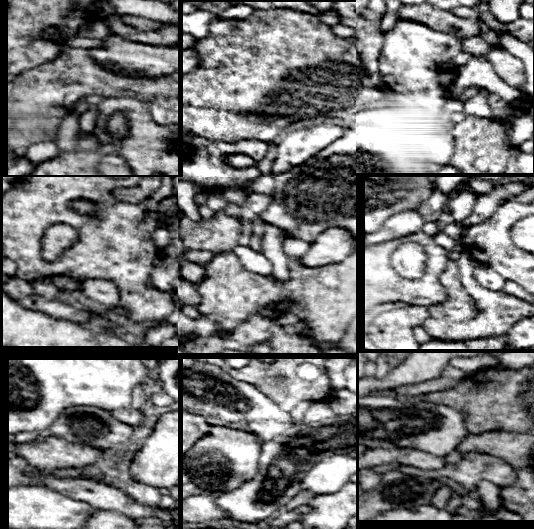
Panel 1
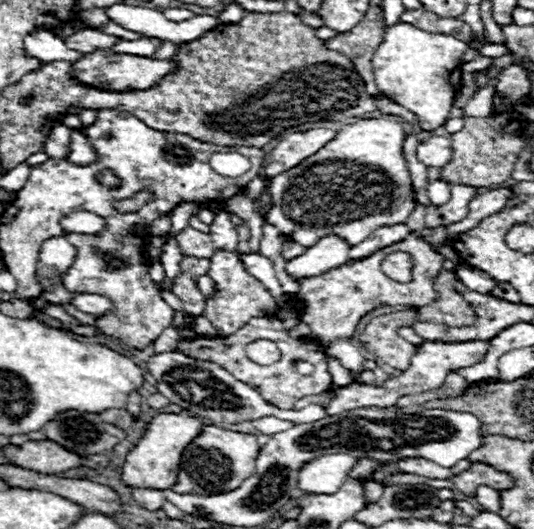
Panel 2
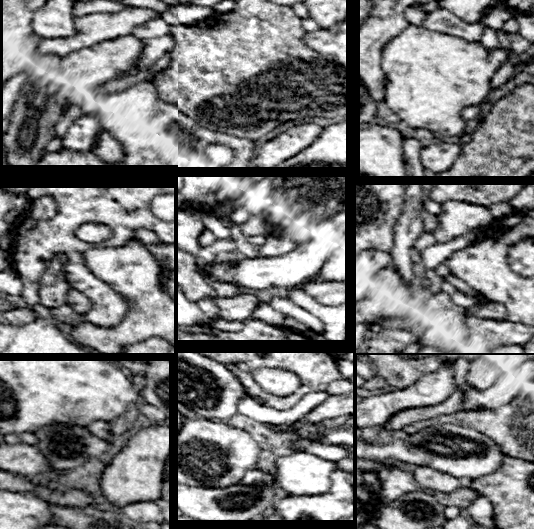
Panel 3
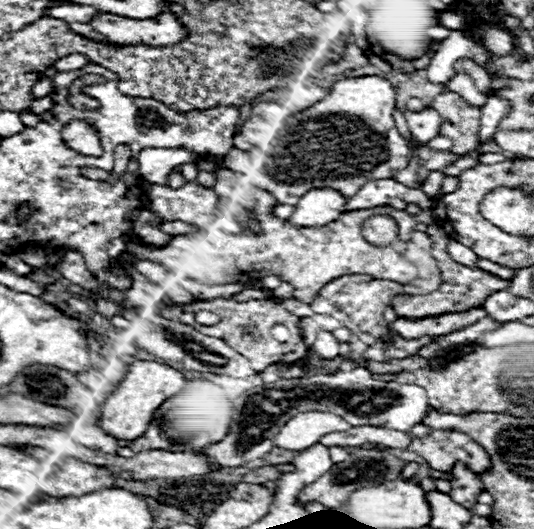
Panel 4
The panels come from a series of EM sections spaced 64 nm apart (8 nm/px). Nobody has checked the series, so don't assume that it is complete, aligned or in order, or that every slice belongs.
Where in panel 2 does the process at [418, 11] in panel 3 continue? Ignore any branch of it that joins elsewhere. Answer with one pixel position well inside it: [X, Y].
[393, 8]

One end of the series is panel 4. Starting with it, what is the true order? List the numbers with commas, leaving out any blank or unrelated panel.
4, 1, 2, 3

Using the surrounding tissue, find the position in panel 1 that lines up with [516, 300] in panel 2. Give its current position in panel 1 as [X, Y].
[524, 296]

